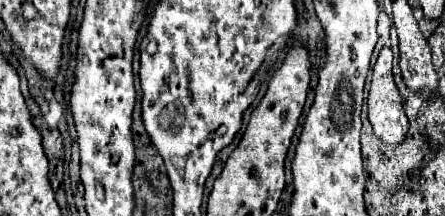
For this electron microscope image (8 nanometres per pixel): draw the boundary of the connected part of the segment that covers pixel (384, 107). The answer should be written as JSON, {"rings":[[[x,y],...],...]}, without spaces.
{"rings":[[[391,48],[379,52],[377,64],[373,66],[373,80],[369,90],[369,122],[373,132],[391,146],[397,146],[405,140],[409,122],[403,112],[403,100],[393,82],[391,74]]]}

